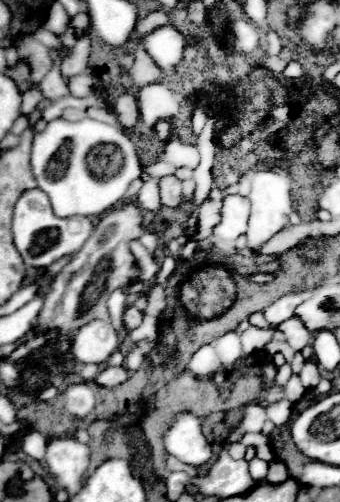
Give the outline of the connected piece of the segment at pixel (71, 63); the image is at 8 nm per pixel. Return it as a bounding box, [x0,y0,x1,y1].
[62,35,90,79]

